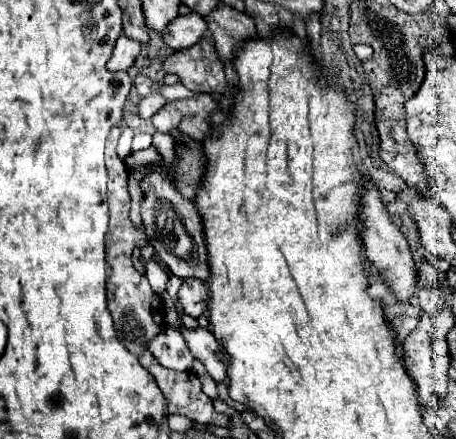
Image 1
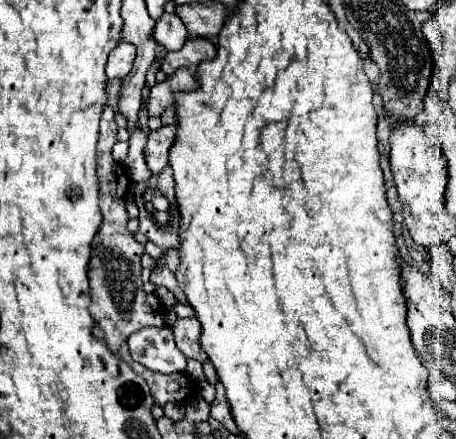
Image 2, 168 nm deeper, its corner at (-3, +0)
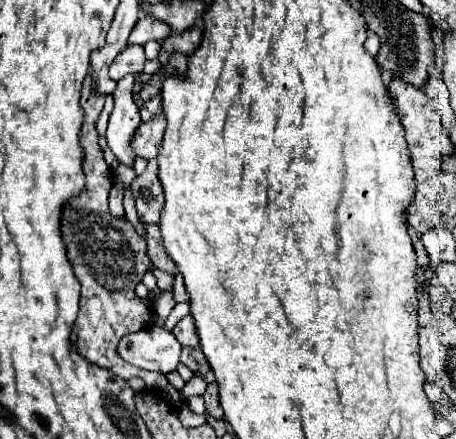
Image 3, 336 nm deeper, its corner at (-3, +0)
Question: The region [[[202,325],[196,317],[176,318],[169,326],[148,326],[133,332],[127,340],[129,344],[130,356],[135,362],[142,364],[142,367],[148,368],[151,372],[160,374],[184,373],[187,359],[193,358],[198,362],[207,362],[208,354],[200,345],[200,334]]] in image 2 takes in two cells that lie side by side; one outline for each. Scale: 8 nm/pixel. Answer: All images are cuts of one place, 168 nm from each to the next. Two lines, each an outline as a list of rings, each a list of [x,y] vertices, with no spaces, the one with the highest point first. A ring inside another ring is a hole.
[[[177,317],[170,327],[176,346],[186,355],[187,359],[193,358],[202,363],[209,361],[208,354],[200,345],[202,325],[196,317]]]
[[[167,324],[141,328],[129,336],[127,344],[132,359],[151,372],[172,374],[185,371],[186,355],[176,346]]]

